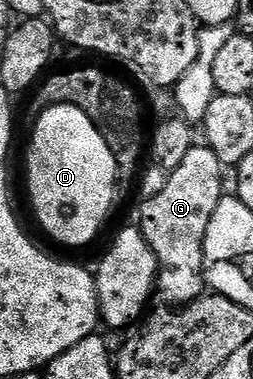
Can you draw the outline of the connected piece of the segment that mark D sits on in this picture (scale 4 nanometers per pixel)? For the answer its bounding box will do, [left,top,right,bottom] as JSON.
[25,105,119,245]

